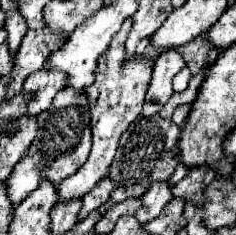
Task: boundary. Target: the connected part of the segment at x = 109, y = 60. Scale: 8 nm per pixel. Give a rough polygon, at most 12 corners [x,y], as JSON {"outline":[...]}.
{"outline":[[125,22],[99,58],[89,160],[57,188],[85,196],[109,170],[121,134],[141,114],[153,60],[131,56]]}

